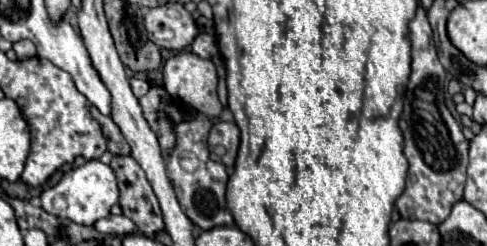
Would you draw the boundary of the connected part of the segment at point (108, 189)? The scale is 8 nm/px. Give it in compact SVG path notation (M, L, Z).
M89 160L87 164L69 170L67 174L63 174L63 178L49 190L45 190L41 194L41 202L43 202L43 210L59 216L59 218L67 218L75 224L83 224L83 226L93 226L97 220L107 218L111 206L115 206L119 200L119 190L117 190L117 178L111 170L111 166L99 162L99 160Z

